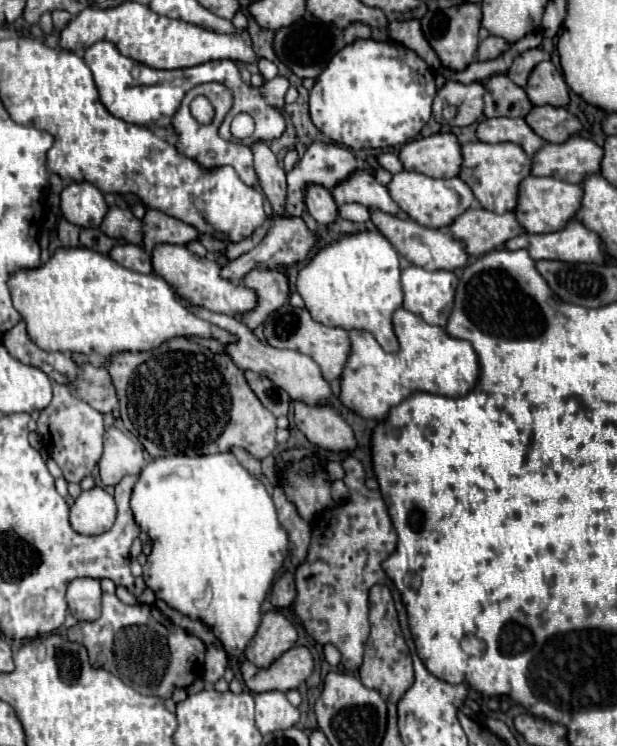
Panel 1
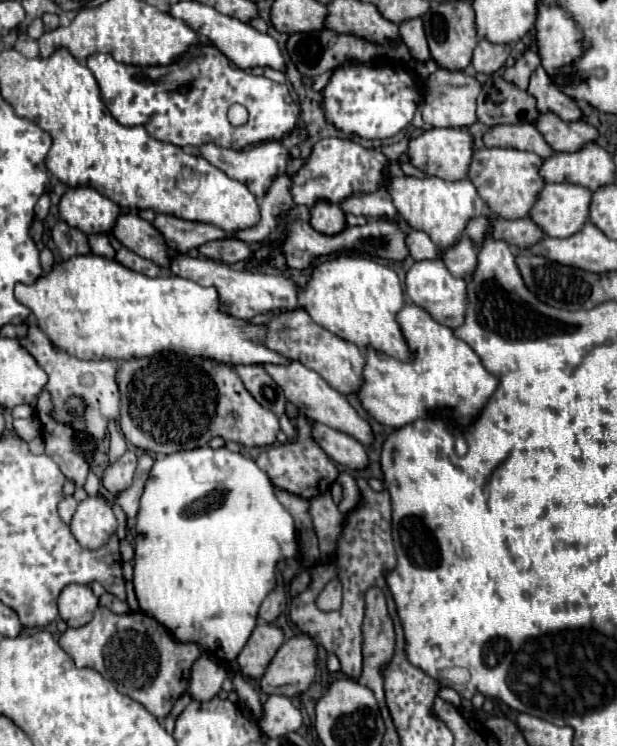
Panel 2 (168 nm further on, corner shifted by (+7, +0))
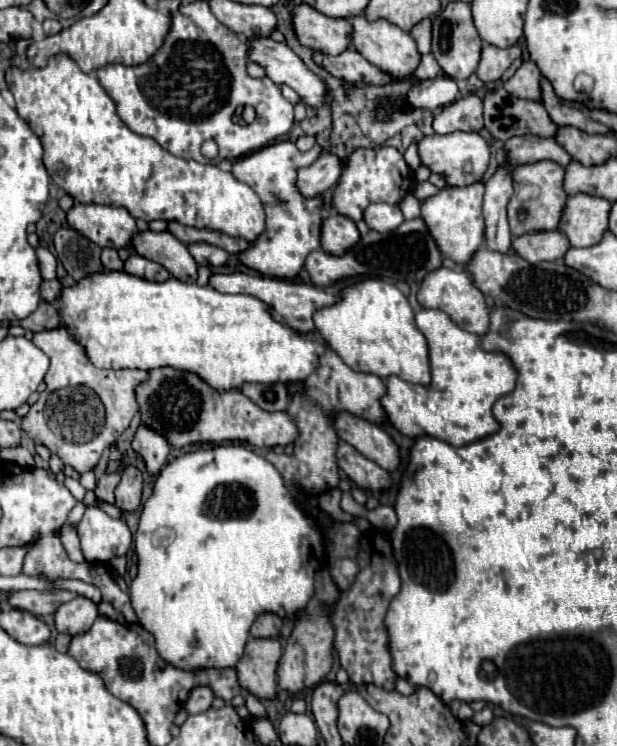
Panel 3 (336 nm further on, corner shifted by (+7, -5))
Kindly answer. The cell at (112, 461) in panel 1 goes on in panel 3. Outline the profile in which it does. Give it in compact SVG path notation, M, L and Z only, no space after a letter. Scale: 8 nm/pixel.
M127 465L121 471L121 481L115 489L117 497L117 507L123 511L133 511L137 509L141 501L141 491L143 491L143 475L135 465Z

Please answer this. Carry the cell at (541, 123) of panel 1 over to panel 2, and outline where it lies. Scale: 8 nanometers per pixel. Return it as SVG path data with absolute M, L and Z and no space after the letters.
M547 112L539 114L535 128L543 134L545 142L555 150L555 152L573 152L581 150L581 146L593 142L599 132L595 126L577 120L577 122L563 122L557 114Z

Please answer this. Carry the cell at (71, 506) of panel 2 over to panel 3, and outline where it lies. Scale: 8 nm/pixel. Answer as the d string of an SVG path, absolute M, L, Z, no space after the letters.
M63 525L61 527L61 543L69 555L69 559L81 563L83 561L83 555L81 555L81 547L79 547L79 535L75 531L75 525Z

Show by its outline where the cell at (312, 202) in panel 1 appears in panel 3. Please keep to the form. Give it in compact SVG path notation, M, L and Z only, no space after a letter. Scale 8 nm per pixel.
M331 215L331 217L323 219L323 225L321 225L323 251L341 255L341 251L347 251L349 247L353 247L353 243L357 243L357 239L359 239L359 231L349 217Z

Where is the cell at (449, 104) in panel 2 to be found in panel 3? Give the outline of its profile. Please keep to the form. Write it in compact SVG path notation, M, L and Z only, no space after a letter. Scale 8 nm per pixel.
M469 93L467 97L459 97L447 107L443 107L435 119L435 133L453 133L453 131L481 131L483 129L483 103L477 93Z

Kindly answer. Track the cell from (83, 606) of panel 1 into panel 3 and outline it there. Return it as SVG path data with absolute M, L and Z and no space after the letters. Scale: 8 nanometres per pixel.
M77 595L71 601L61 603L57 607L55 627L59 633L69 633L73 637L73 635L89 631L89 627L97 619L97 615L99 615L97 605L91 599Z

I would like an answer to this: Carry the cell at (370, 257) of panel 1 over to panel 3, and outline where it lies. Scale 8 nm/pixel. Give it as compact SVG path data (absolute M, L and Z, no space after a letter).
M371 277L361 279L347 285L337 303L317 309L313 319L319 335L355 371L373 373L381 379L387 375L399 375L409 383L429 383L427 341L415 327L413 309L407 297L395 285Z

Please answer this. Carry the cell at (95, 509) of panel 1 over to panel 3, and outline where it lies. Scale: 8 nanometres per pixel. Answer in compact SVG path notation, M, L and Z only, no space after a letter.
M87 507L77 525L81 549L87 561L103 563L117 555L125 555L131 545L131 531L123 519L109 517L103 509Z

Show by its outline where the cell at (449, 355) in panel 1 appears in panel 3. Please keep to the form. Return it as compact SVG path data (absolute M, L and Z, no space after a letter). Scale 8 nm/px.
M421 309L415 313L415 325L425 335L429 345L431 383L419 385L403 381L397 375L385 379L385 395L381 407L389 423L403 435L417 439L419 435L437 437L449 445L461 447L465 443L483 439L499 429L491 407L515 387L515 369L503 353L485 353L479 347L479 335L459 329L449 315L439 309Z

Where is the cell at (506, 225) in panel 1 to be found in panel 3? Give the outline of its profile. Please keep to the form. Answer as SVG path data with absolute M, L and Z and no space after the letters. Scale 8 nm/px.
M537 231L515 237L511 247L525 261L539 263L539 261L561 259L569 249L569 241L559 231Z

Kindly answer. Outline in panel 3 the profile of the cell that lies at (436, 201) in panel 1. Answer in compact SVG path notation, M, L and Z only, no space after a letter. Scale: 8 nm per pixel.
M477 181L467 187L443 187L437 195L421 201L421 219L433 235L439 251L453 259L457 265L465 265L471 255L483 245L483 183Z

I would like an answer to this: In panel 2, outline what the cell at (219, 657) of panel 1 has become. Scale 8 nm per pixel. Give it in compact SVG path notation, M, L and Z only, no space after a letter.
M203 654L191 668L191 680L189 680L191 698L199 702L215 698L225 678L227 678L225 668L209 654Z

